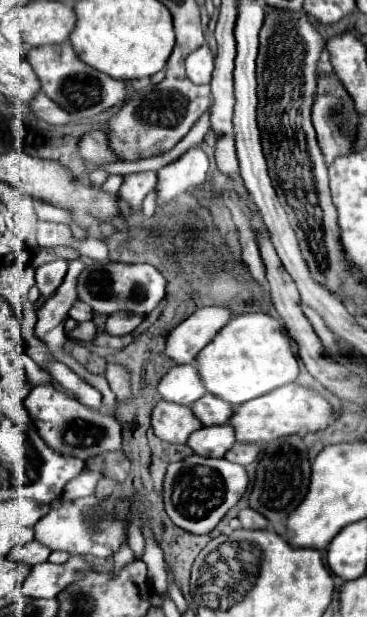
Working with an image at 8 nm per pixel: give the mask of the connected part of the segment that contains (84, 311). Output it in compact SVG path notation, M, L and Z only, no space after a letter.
M78 301L78 303L74 303L74 307L70 309L70 317L76 319L76 321L88 321L88 319L92 319L92 311L90 311L90 307L88 307L86 303Z

